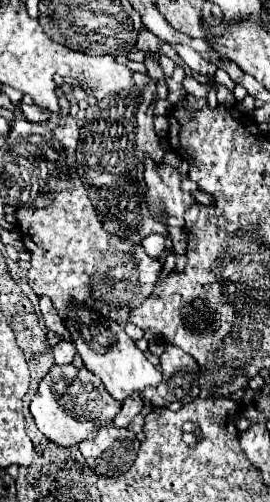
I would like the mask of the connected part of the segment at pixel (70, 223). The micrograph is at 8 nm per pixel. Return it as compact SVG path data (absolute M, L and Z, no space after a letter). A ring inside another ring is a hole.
M77 104L72 105L72 111L64 119L62 127L56 127L54 131L68 153L66 163L70 165L72 187L58 193L50 207L16 211L18 231L32 255L28 283L36 295L46 295L52 299L62 319L66 319L68 315L68 303L76 303L124 325L128 323L132 309L136 309L146 297L150 297L162 271L162 263L148 257L140 243L130 243L102 229L88 191L82 185L76 169L72 167L74 151L80 139L80 127L76 119L79 110Z

